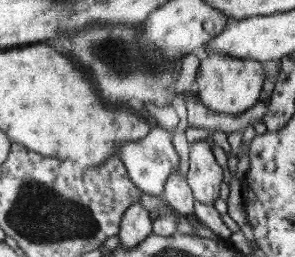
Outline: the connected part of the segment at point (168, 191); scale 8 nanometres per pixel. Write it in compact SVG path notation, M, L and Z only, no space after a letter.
M179 168L169 175L162 195L169 203L169 207L179 216L187 217L190 220L193 218L196 200L186 181L186 177L179 173Z

